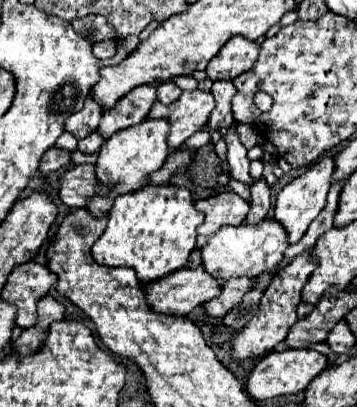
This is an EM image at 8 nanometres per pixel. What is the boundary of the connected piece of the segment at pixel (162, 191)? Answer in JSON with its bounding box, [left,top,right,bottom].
[91,185,203,283]

